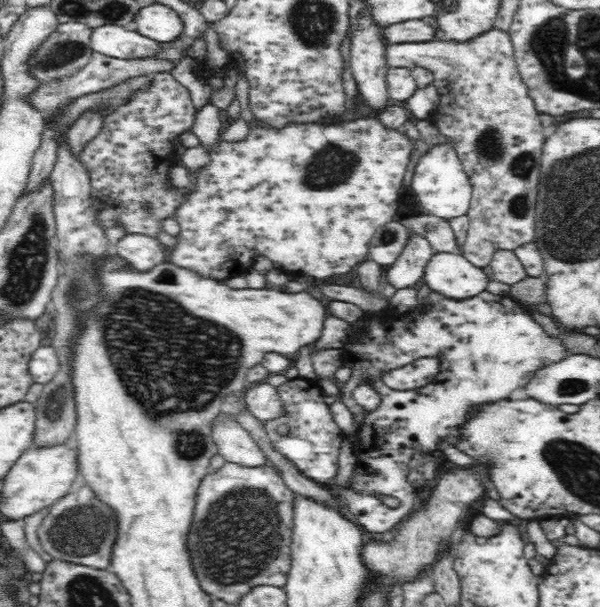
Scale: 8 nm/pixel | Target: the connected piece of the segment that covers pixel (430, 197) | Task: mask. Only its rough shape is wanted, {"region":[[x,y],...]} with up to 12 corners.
{"region":[[451,145],[421,154],[411,192],[427,215],[468,214],[472,188]]}

